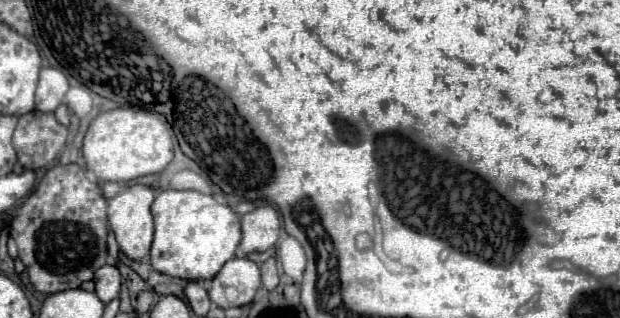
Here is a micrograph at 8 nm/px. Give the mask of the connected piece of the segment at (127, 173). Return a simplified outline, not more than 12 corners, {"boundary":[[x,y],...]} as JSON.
{"boundary":[[137,106],[91,120],[87,168],[103,182],[173,160],[169,122]]}

